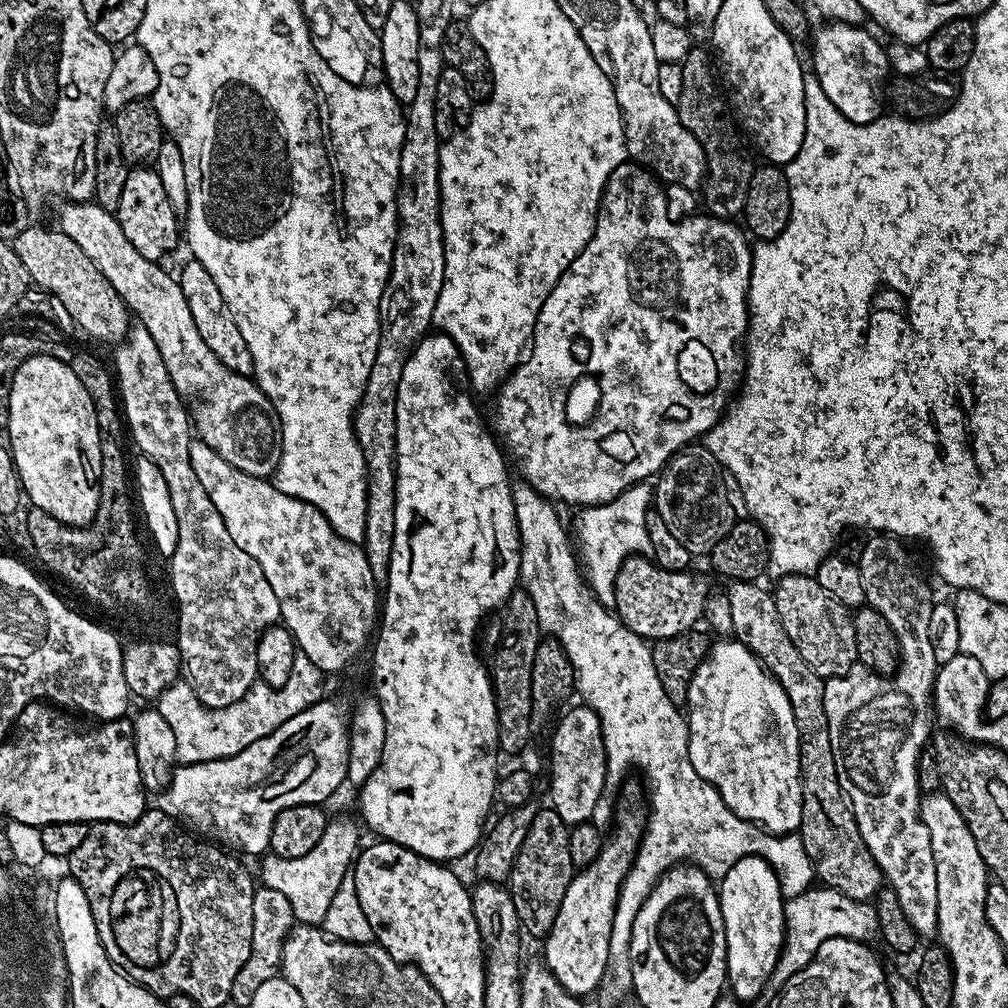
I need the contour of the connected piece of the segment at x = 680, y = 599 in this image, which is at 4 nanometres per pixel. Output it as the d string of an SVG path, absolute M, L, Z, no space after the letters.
M647 555L629 556L618 570L614 611L620 621L634 634L649 642L665 640L683 632L693 631L705 619L704 607L710 595L708 580L704 576L691 576L691 571L671 572L660 567Z

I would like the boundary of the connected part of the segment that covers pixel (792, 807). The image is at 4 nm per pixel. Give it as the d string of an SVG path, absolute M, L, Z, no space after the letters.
M720 638L692 675L686 705L688 749L694 770L722 794L722 802L734 814L758 824L774 836L795 833L802 822L802 784L800 783L800 731L790 710L790 698L779 682L765 670L758 657L735 638Z

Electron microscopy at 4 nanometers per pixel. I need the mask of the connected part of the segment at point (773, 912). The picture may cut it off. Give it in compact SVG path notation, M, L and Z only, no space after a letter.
M747 856L718 880L720 909L726 934L726 958L730 992L741 1002L763 993L764 985L772 977L776 963L784 949L784 905L786 898L780 889L774 870L762 858Z

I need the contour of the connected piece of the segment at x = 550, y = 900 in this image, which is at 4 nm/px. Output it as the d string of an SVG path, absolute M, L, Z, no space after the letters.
M551 806L541 807L534 814L534 822L530 822L530 830L526 830L522 850L518 850L510 877L510 891L514 898L514 910L518 910L521 929L527 935L529 932L539 938L547 937L558 918L562 898L572 885L574 867L568 845L569 829L570 825L562 822Z

